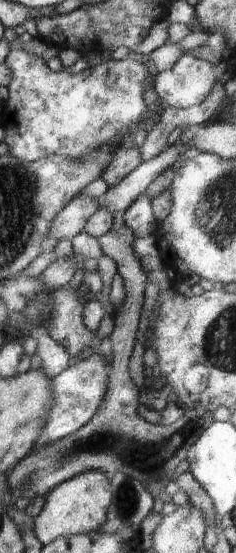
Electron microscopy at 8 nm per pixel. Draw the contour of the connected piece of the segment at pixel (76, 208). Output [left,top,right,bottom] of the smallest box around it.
[50,195,101,240]

